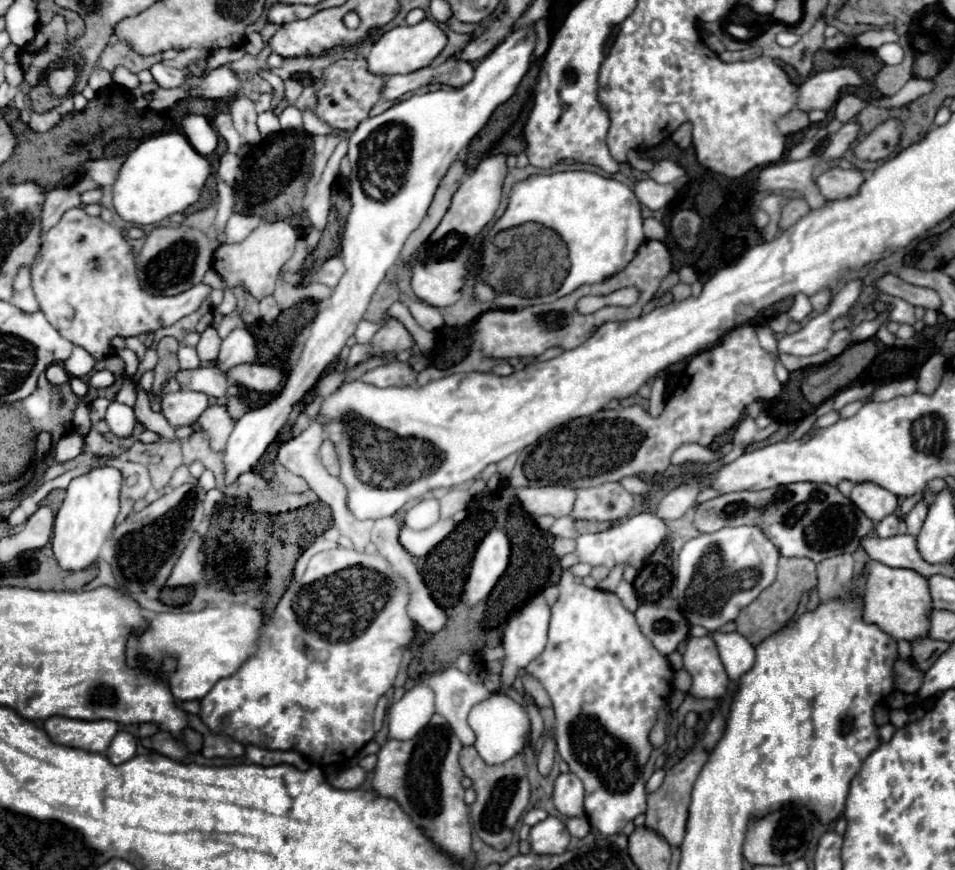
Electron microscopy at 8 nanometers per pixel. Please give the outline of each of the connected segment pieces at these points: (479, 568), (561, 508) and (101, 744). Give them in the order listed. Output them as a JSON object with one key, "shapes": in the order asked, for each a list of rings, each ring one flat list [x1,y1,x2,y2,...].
{"shapes":[[[491,530,483,542,479,544,473,562,471,572,465,582,465,602,467,606,479,604,483,598,489,596,501,574,505,572,509,564,511,546,507,540,507,534,501,530]],[[545,486,545,488,519,488,517,498,529,514,567,516,575,502,575,490,567,486]],[[59,716,45,720,45,732,53,742,71,748,81,748,87,752,105,752,117,730,119,724,115,724,113,720,87,722]]]}

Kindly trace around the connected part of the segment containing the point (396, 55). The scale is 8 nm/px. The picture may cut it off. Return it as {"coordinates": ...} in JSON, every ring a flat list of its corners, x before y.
{"coordinates":[[423,20,415,26,405,26,405,24,395,26,383,32,379,40,373,44,367,56,369,72,377,76,393,76,393,74,409,74,409,72,421,70,437,58,437,54,445,48,445,44,447,44,447,36,433,20]]}

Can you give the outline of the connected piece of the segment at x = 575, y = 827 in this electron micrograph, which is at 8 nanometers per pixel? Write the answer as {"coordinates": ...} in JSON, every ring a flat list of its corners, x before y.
{"coordinates":[[581,816,581,818,569,818,569,820,567,820,567,830,569,830,571,836,583,838,583,836,589,834,591,826,589,826,589,820,587,820,585,816]]}

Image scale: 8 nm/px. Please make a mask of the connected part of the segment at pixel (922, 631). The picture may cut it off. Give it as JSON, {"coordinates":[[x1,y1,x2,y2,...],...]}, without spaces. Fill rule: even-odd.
{"coordinates":[[869,560,863,566,863,574,867,574,867,580,859,598,861,598,865,622,877,624,883,632,893,636,895,640,913,640,919,636,927,636,931,596,929,596,927,580,923,576,919,576,915,570,891,568,875,560]]}

